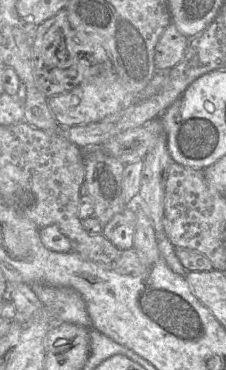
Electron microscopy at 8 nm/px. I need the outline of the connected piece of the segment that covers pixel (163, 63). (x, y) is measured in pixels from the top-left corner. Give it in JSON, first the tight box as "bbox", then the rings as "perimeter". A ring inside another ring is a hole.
{"bbox":[154,23,190,71],"perimeter":[[[171,23],[160,36],[156,47],[154,62],[157,71],[168,71],[185,56],[190,39],[181,34]]]}

